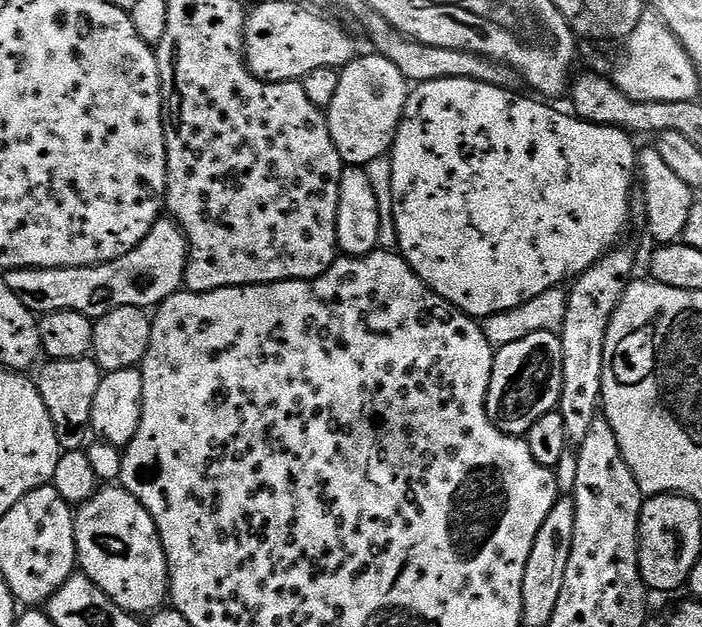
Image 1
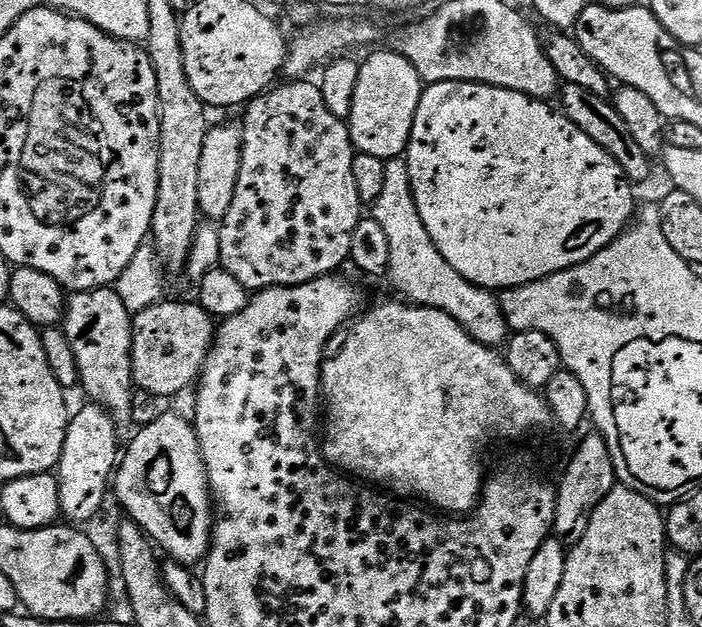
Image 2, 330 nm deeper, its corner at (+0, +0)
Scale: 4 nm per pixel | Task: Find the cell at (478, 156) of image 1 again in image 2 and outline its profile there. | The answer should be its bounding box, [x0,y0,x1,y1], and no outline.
[406,80,634,290]

